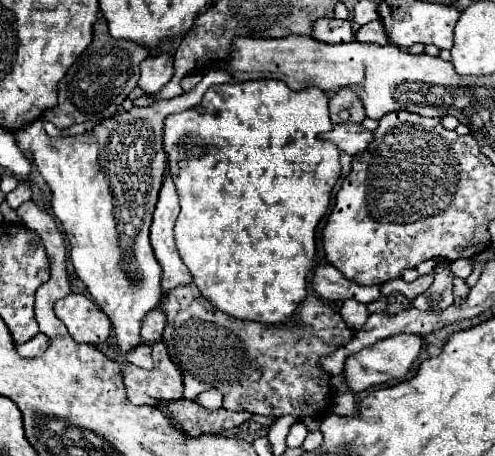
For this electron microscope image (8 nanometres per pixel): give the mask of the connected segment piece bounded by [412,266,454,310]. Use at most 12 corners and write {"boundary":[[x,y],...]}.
{"boundary":[[438,266],[432,286],[412,304],[444,310],[452,304],[452,274]]}

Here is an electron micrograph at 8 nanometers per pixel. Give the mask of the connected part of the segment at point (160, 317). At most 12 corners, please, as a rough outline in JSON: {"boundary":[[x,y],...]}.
{"boundary":[[154,308],[142,324],[142,340],[154,344],[162,340],[166,314]]}

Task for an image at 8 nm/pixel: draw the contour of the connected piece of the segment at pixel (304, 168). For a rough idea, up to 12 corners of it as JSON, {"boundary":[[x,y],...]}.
{"boundary":[[210,88],[164,122],[214,308],[306,298],[340,176],[328,96]]}

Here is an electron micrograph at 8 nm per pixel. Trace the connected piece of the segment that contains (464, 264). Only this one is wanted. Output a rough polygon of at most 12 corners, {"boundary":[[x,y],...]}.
{"boundary":[[460,258],[451,263],[456,277],[466,279],[473,271],[469,260]]}

